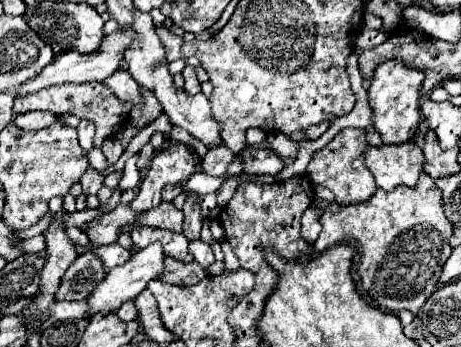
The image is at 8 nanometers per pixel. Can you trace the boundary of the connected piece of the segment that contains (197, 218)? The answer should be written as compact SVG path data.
M189 193L187 195L187 201L183 205L183 213L185 213L185 231L183 235L193 241L193 239L199 239L199 233L201 233L201 221L203 221L203 215L197 207L197 193Z

